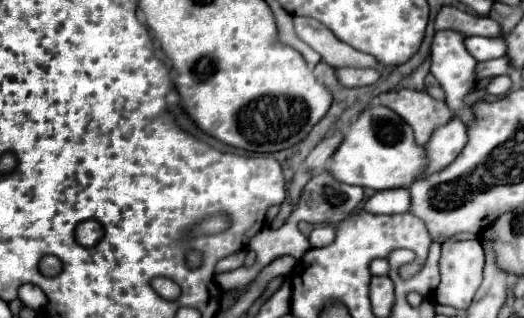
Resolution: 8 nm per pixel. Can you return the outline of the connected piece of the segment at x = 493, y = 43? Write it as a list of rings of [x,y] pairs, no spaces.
[[[469,36],[467,50],[478,62],[482,62],[505,56],[507,46],[502,38]]]

